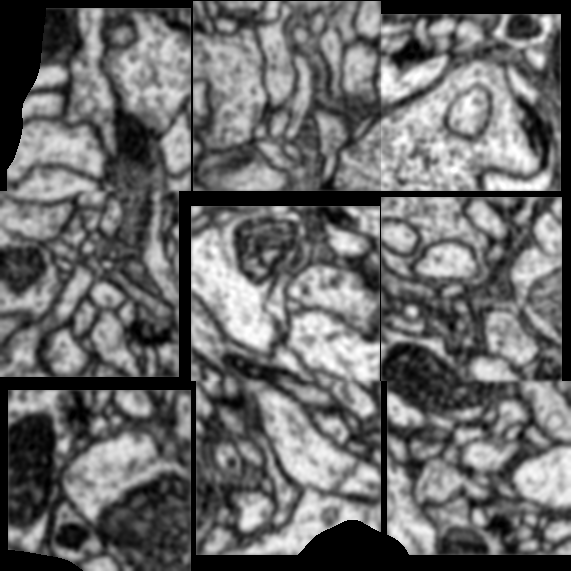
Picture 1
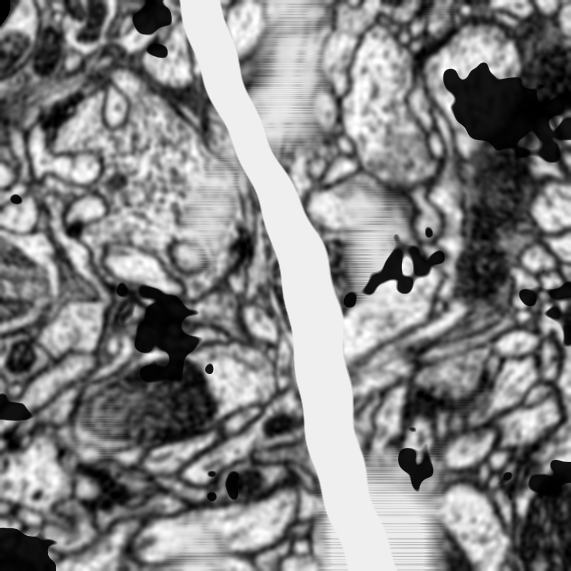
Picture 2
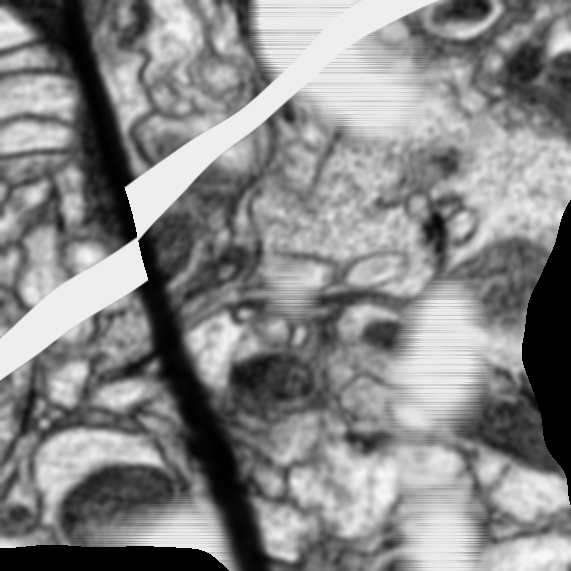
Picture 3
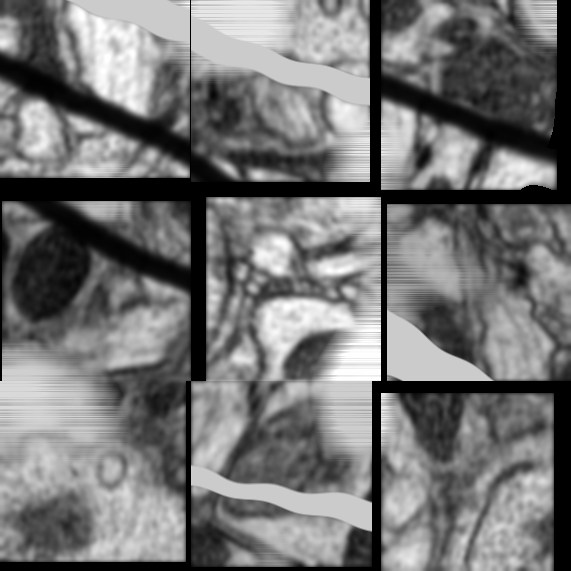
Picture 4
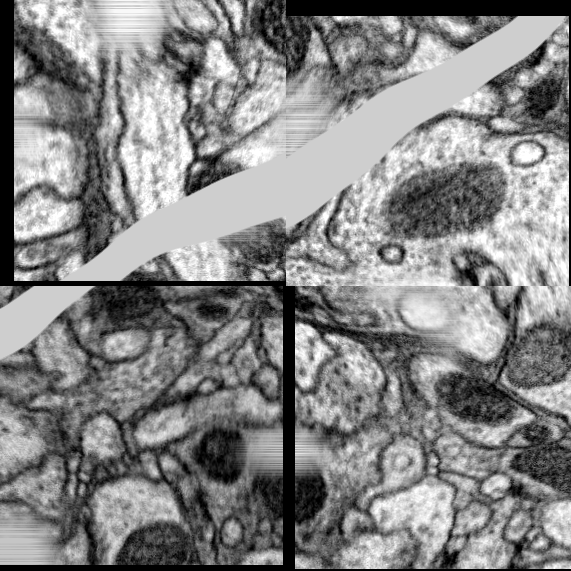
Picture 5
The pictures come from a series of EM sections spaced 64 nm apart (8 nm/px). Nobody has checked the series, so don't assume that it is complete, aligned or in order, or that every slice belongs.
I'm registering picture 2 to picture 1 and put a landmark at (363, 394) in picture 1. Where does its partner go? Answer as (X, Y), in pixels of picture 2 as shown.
(214, 451)

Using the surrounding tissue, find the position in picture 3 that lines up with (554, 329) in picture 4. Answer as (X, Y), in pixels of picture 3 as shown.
(158, 93)

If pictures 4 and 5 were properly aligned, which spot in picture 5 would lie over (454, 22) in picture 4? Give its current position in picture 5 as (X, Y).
(531, 425)

